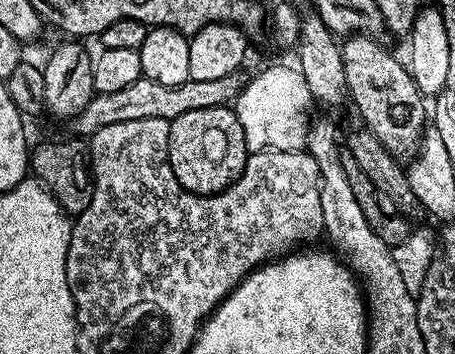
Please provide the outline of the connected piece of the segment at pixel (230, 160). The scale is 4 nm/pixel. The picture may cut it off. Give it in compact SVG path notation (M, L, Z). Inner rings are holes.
M234 107L189 110L181 118L171 121L167 157L177 182L198 196L213 196L223 192L245 170L248 158L245 130L237 118Z

